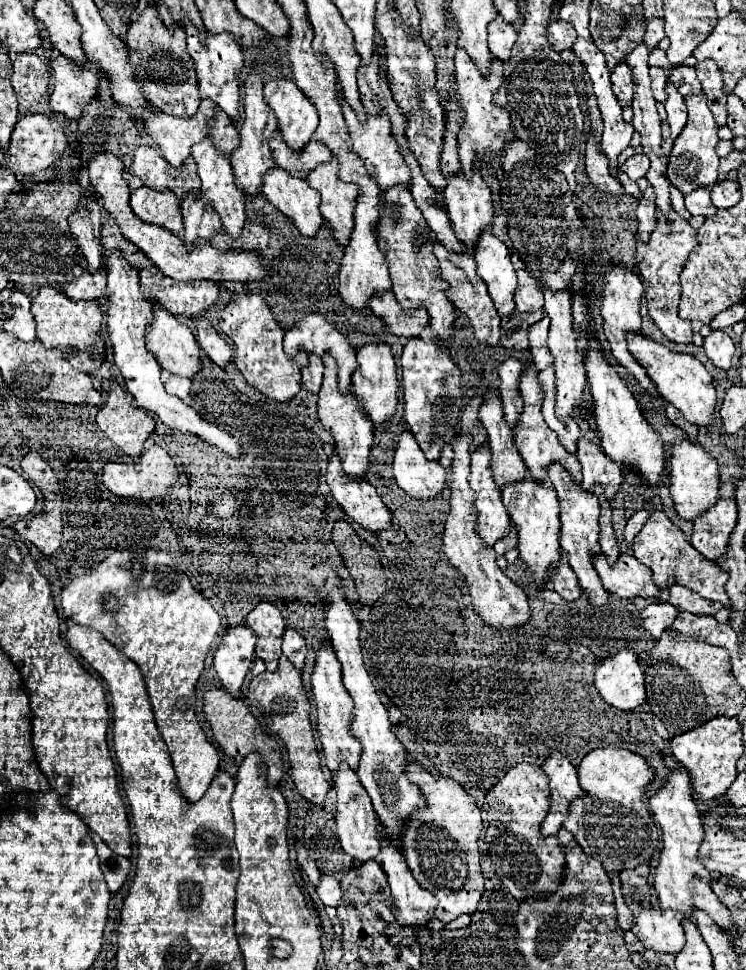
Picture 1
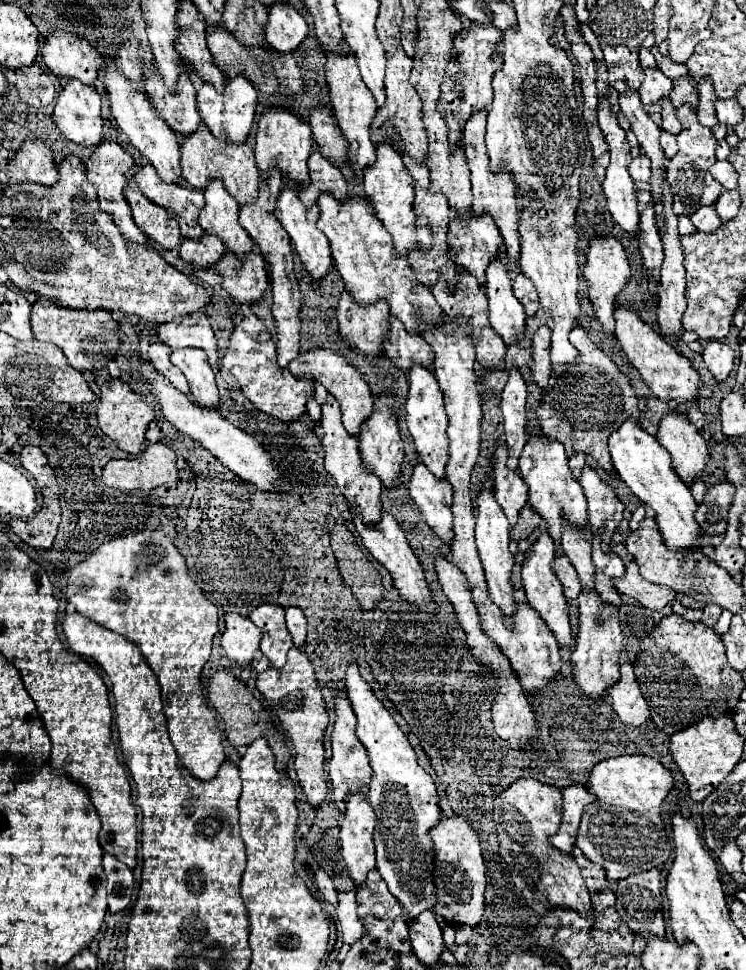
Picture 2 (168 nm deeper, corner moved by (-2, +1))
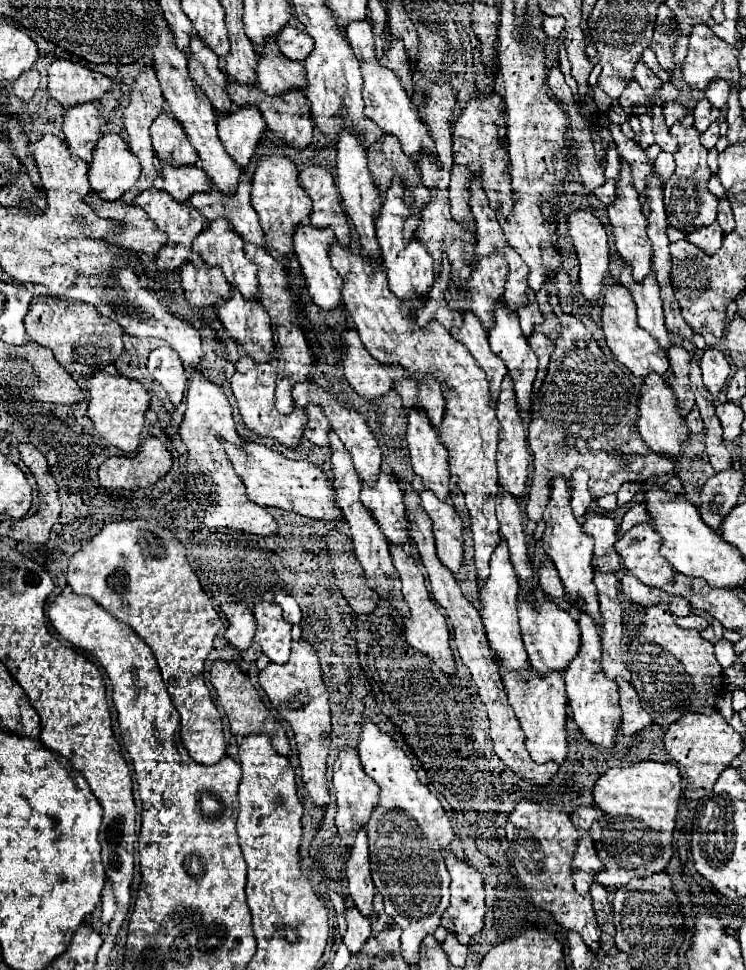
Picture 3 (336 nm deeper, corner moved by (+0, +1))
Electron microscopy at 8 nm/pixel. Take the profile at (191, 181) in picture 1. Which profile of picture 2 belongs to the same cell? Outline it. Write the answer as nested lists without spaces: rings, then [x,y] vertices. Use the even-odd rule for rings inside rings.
[[[145,164],[135,172],[133,176],[139,184],[139,190],[151,200],[157,202],[159,206],[165,206],[177,214],[177,220],[181,222],[181,234],[199,238],[203,229],[198,229],[197,216],[199,210],[203,208],[203,190],[189,190],[187,186],[181,184],[167,184],[165,180],[159,178],[157,170],[151,164]]]

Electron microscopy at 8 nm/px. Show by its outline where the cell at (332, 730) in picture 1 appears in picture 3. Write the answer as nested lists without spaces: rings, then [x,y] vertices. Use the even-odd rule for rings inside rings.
[[[341,748],[339,756],[333,764],[333,786],[335,786],[335,796],[337,796],[335,824],[337,824],[337,830],[339,830],[343,844],[347,848],[351,848],[357,832],[367,826],[371,812],[379,804],[379,786],[361,770],[359,756],[355,754],[353,748]]]

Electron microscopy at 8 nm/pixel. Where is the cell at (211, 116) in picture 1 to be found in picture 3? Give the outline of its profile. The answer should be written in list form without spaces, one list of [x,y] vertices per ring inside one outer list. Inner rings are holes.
[[[243,170],[239,178],[239,190],[235,196],[221,194],[219,190],[213,190],[209,194],[195,194],[189,202],[193,208],[197,208],[207,222],[213,222],[217,218],[229,220],[233,226],[233,232],[239,234],[245,242],[251,242],[259,248],[265,248],[265,234],[259,226],[257,212],[251,206],[249,194],[251,194],[251,176]]]

